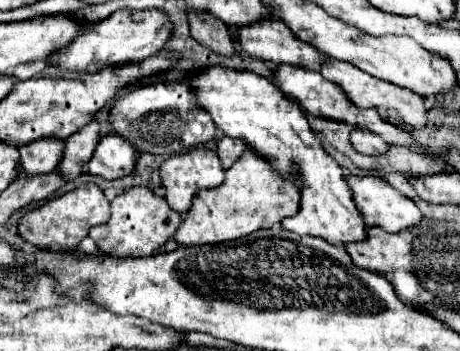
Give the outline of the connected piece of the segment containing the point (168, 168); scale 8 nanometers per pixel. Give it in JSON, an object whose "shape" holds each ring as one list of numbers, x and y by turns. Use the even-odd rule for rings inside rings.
{"shape":[[190,147,186,153,174,155,160,165,160,179,162,179,162,187,166,189,168,205,174,211,184,213,184,211,188,211,188,207,192,207,192,199,198,191,212,189,212,187,218,187,220,183,224,183,224,167,212,149]]}

